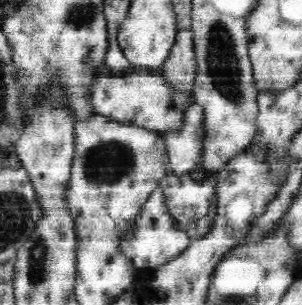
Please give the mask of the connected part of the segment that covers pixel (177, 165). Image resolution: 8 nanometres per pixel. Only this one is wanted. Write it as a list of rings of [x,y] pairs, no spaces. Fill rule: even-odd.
[[[194,103],[190,105],[184,113],[184,127],[180,131],[161,133],[162,138],[166,138],[168,152],[168,172],[172,174],[183,174],[194,168],[202,167],[204,163],[204,137],[206,137],[206,127],[204,123],[204,110]]]

